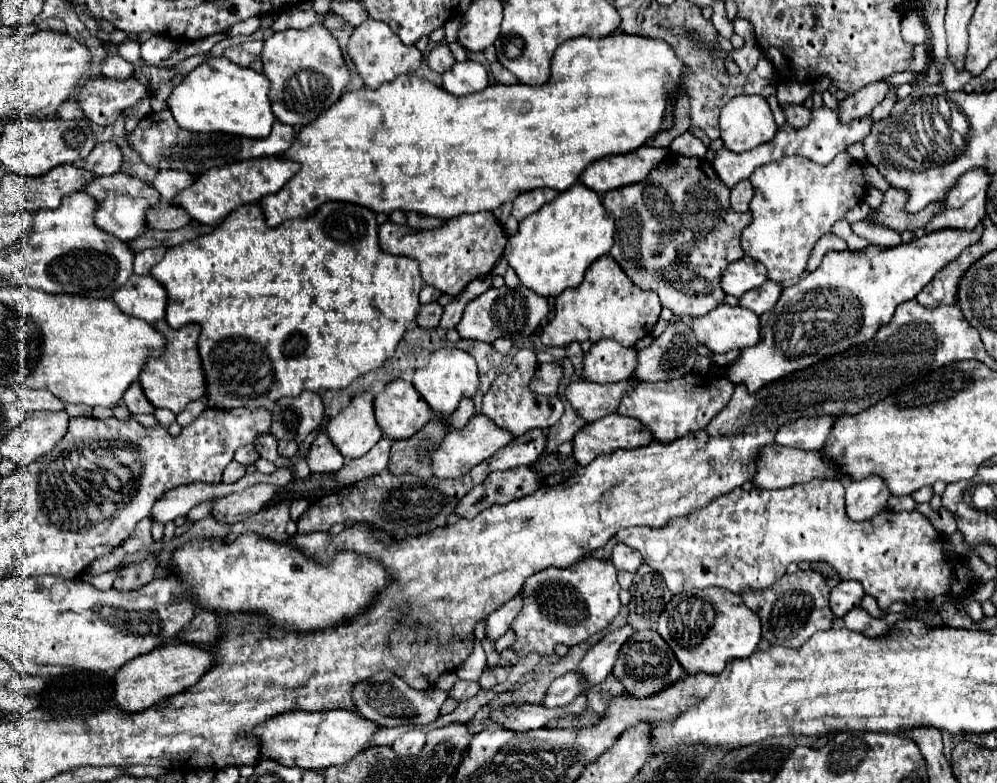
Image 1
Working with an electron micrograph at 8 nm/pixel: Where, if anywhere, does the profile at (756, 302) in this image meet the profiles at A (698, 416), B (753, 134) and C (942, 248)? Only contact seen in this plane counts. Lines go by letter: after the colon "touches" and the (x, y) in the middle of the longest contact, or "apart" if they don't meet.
A: apart
B: apart
C: touches (774, 305)

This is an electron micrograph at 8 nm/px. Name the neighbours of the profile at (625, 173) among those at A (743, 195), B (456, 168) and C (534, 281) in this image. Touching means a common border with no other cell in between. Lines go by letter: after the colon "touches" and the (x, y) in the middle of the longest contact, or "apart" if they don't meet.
A: apart
B: touches (610, 155)
C: touches (589, 188)

